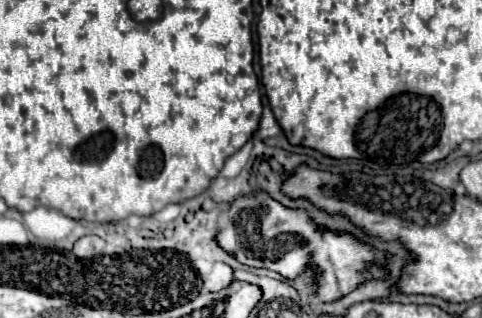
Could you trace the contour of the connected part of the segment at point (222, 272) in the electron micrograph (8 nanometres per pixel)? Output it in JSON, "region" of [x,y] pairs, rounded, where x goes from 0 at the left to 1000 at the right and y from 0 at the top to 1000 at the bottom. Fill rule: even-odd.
{"region":[[[446,827],[438,858],[421,884],[425,884],[429,915],[459,915],[459,909],[483,896],[488,865],[483,865],[483,846],[471,827]]]}

